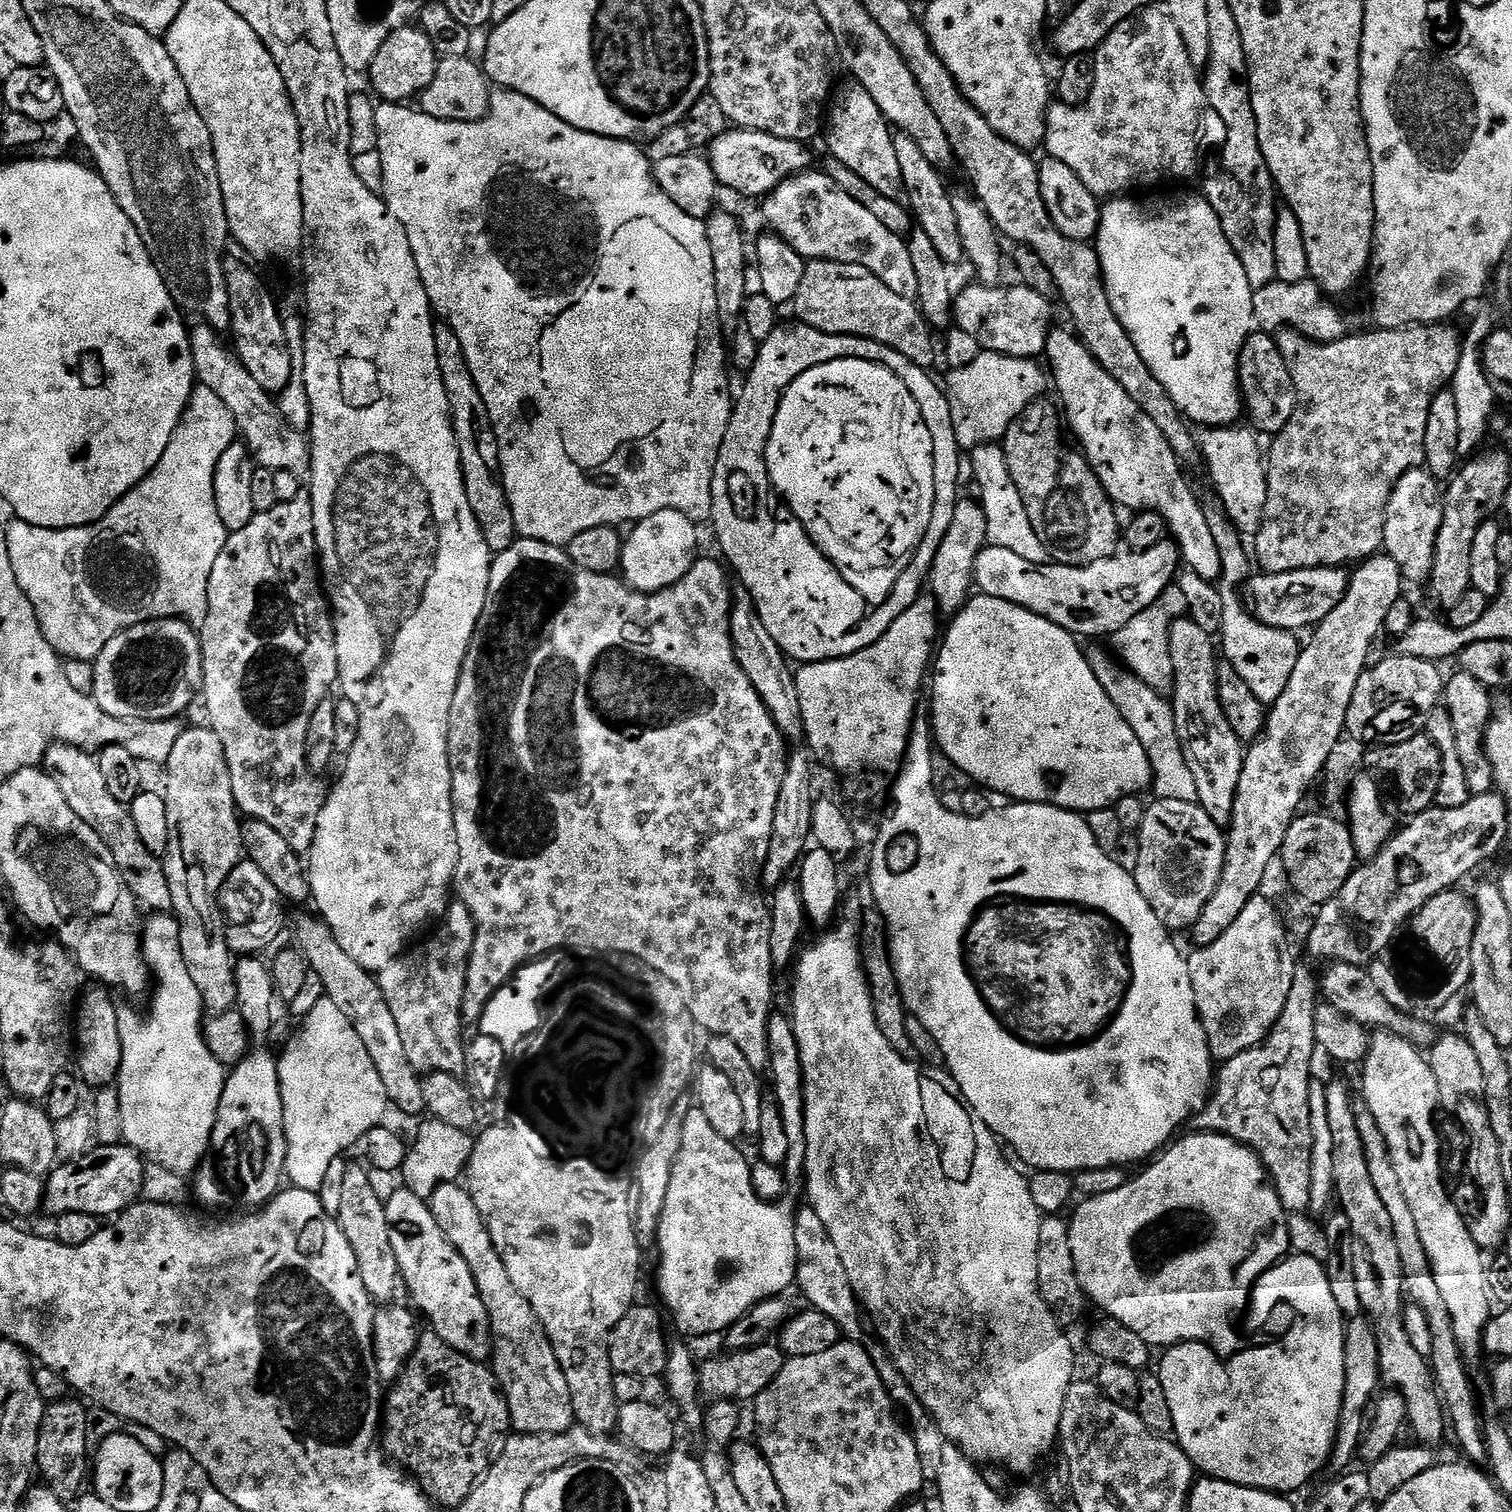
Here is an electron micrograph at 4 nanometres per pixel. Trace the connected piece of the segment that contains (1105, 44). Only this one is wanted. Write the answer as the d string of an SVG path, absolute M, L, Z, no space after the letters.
M1149 6L1131 16L1100 43L1094 59L1094 90L1090 90L1090 98L1078 108L1059 102L1048 105L1043 142L1047 155L1066 162L1086 182L1086 190L1098 198L1120 198L1131 193L1131 188L1190 179L1200 160L1200 119L1206 113L1204 82L1190 62L1186 42L1182 42L1182 34L1178 34L1178 26L1174 26L1167 11Z

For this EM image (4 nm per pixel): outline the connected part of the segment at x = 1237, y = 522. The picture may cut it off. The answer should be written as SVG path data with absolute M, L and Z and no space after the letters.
M1229 426L1210 428L1199 437L1203 467L1208 467L1208 476L1220 495L1220 504L1232 524L1248 538L1255 538L1262 526L1268 497L1268 470L1266 456L1260 452L1261 437L1251 427Z

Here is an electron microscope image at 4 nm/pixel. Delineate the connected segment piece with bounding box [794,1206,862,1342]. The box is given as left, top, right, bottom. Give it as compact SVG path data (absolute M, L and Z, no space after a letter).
M811 1206L796 1208L794 1215L794 1242L798 1262L796 1264L795 1287L809 1300L811 1307L817 1312L826 1314L826 1318L834 1318L838 1322L841 1333L849 1341L856 1342L856 1317L862 1314L862 1309L855 1296L852 1295L850 1278L846 1278L844 1268L840 1265L838 1249L830 1242L830 1234L826 1234L826 1226L822 1218Z

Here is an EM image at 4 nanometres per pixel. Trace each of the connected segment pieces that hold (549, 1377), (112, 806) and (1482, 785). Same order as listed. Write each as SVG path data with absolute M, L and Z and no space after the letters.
M459 1183L439 1184L432 1195L430 1207L450 1246L466 1258L466 1266L470 1266L470 1274L474 1274L482 1306L486 1306L486 1314L492 1323L490 1364L508 1402L511 1427L526 1436L562 1434L573 1427L576 1419L570 1386L566 1386L566 1374L562 1374L562 1366L554 1354L554 1346L544 1324L534 1314L530 1302L518 1294L514 1282L510 1282L510 1274L506 1274L506 1266L498 1250L494 1250L490 1230L486 1230L486 1222L482 1222L482 1214L478 1214L474 1198L470 1198L467 1187Z
M54 743L46 750L42 768L50 778L54 778L54 782L58 782L58 790L62 790L70 810L74 810L74 814L78 814L78 818L82 818L82 822L86 822L86 826L90 826L98 838L106 842L110 854L114 854L114 866L118 866L126 886L136 895L137 901L145 909L152 908L148 910L153 913L171 913L170 882L166 882L163 859L146 850L142 837L134 827L129 805L118 802L118 798L110 794L99 759L91 752L84 752L69 744Z
M1456 670L1452 677L1447 677L1442 693L1443 707L1450 714L1450 722L1454 722L1454 738L1458 742L1458 758L1462 758L1462 770L1466 772L1466 786L1473 796L1481 796L1494 788L1492 768L1484 754L1484 735L1494 711L1492 696L1493 693L1486 685L1463 670Z

